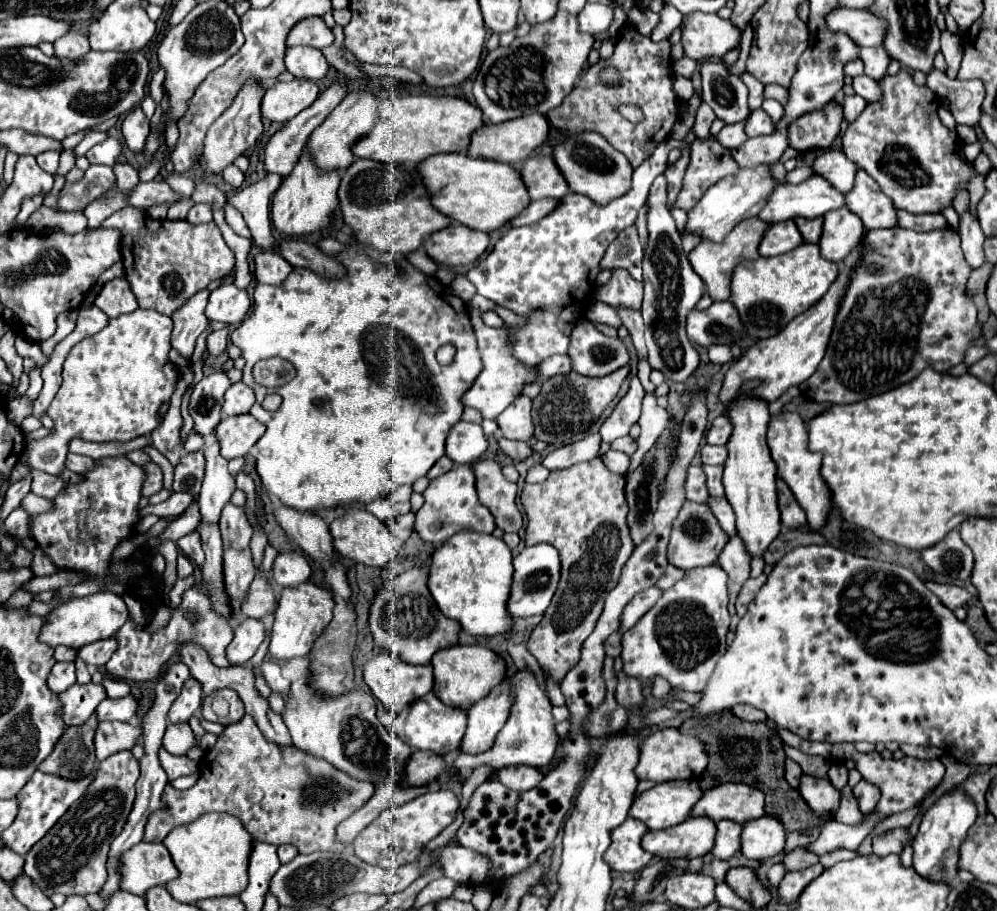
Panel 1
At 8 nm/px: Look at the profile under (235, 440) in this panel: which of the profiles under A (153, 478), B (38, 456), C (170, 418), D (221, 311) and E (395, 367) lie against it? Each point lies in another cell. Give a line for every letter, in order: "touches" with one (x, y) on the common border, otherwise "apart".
A: apart
B: apart
C: apart
D: apart
E: touches (260, 423)

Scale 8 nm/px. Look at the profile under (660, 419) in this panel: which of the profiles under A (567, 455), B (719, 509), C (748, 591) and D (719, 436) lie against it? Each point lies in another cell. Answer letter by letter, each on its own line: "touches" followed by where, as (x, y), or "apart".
A: apart
B: apart
C: apart
D: apart

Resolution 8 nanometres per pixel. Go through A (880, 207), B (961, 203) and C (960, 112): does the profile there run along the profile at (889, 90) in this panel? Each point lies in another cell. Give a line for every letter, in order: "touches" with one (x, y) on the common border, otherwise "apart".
A: touches (878, 186)
B: touches (956, 192)
C: touches (933, 91)

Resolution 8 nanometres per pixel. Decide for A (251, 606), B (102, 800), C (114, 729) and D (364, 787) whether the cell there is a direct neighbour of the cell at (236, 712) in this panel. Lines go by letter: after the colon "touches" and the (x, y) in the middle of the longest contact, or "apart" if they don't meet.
A: apart
B: apart
C: apart
D: touches (236, 721)

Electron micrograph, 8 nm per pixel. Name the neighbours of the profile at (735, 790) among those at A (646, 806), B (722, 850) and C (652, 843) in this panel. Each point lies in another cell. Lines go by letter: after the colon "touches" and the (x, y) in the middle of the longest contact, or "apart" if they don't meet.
A: touches (696, 803)
B: touches (730, 820)
C: touches (704, 816)

